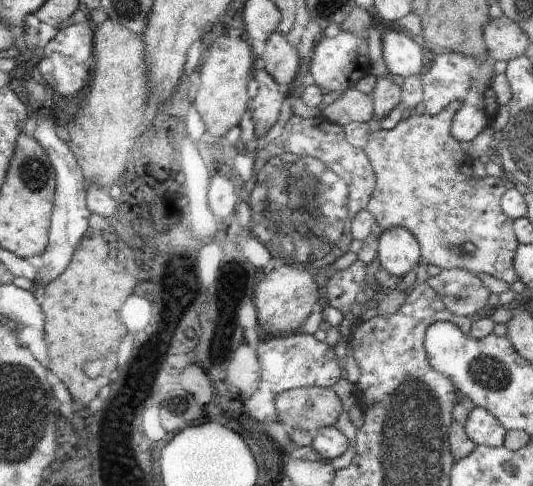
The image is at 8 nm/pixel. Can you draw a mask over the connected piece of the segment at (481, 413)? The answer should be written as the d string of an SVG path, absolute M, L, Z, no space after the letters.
M474 407L469 412L463 427L476 446L501 447L508 431L490 411L482 407Z

